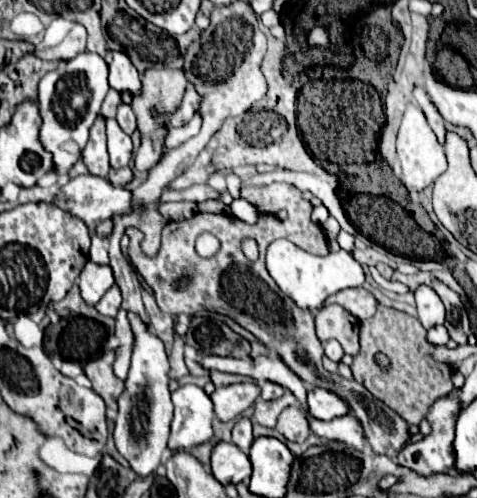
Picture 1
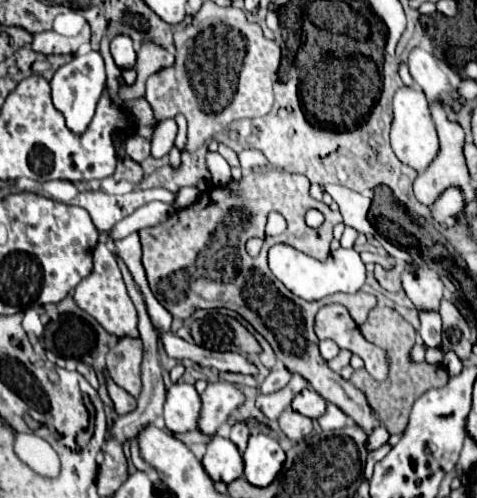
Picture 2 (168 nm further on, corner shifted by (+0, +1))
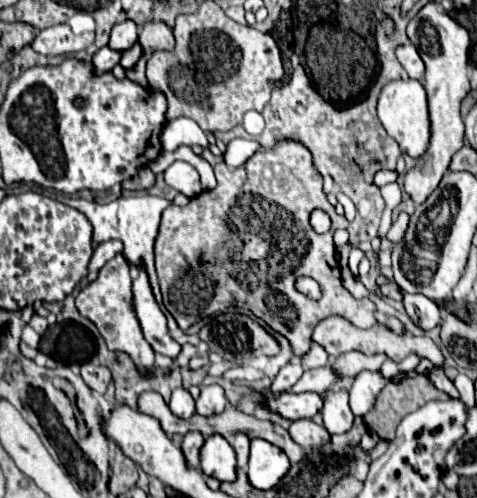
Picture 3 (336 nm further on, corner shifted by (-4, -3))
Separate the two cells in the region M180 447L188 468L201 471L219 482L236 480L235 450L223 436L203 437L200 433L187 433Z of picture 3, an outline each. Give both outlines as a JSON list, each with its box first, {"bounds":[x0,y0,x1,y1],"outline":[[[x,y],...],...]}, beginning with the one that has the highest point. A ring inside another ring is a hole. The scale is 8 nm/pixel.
[{"bounds":[180,432,205,471],"outline":[[[191,432],[184,435],[180,447],[181,450],[183,450],[183,456],[185,456],[185,461],[187,461],[188,468],[201,471],[199,452],[201,451],[201,446],[203,446],[204,440],[205,437],[196,432]]]},{"bounds":[199,436,237,482],"outline":[[[223,436],[205,437],[199,461],[205,476],[212,476],[219,482],[234,482],[237,478],[235,450]]]}]

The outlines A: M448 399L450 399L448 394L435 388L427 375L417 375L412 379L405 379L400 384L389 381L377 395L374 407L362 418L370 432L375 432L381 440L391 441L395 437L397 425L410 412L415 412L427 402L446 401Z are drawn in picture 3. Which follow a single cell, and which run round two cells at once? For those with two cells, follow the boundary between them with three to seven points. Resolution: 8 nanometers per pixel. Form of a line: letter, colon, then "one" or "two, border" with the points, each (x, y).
A: one

